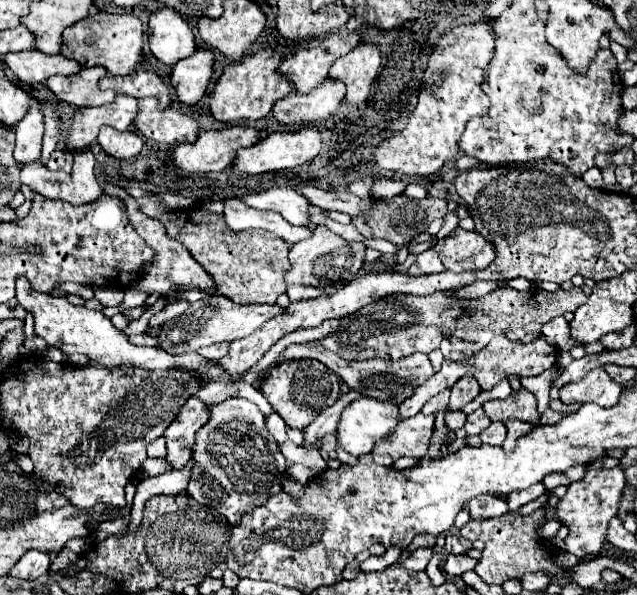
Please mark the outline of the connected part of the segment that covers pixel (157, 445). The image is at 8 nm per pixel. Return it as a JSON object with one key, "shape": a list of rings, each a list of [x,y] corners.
{"shape":[[[157,438],[147,446],[147,454],[149,458],[165,458],[165,438]]]}

